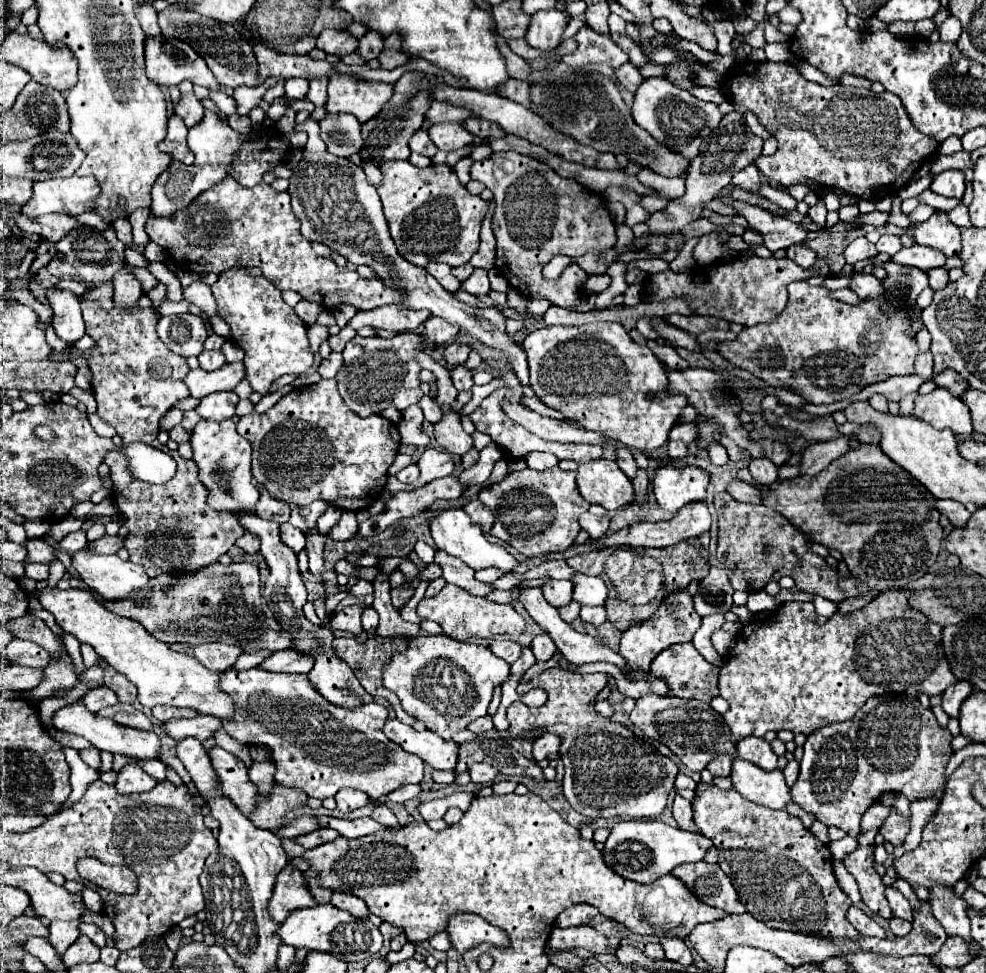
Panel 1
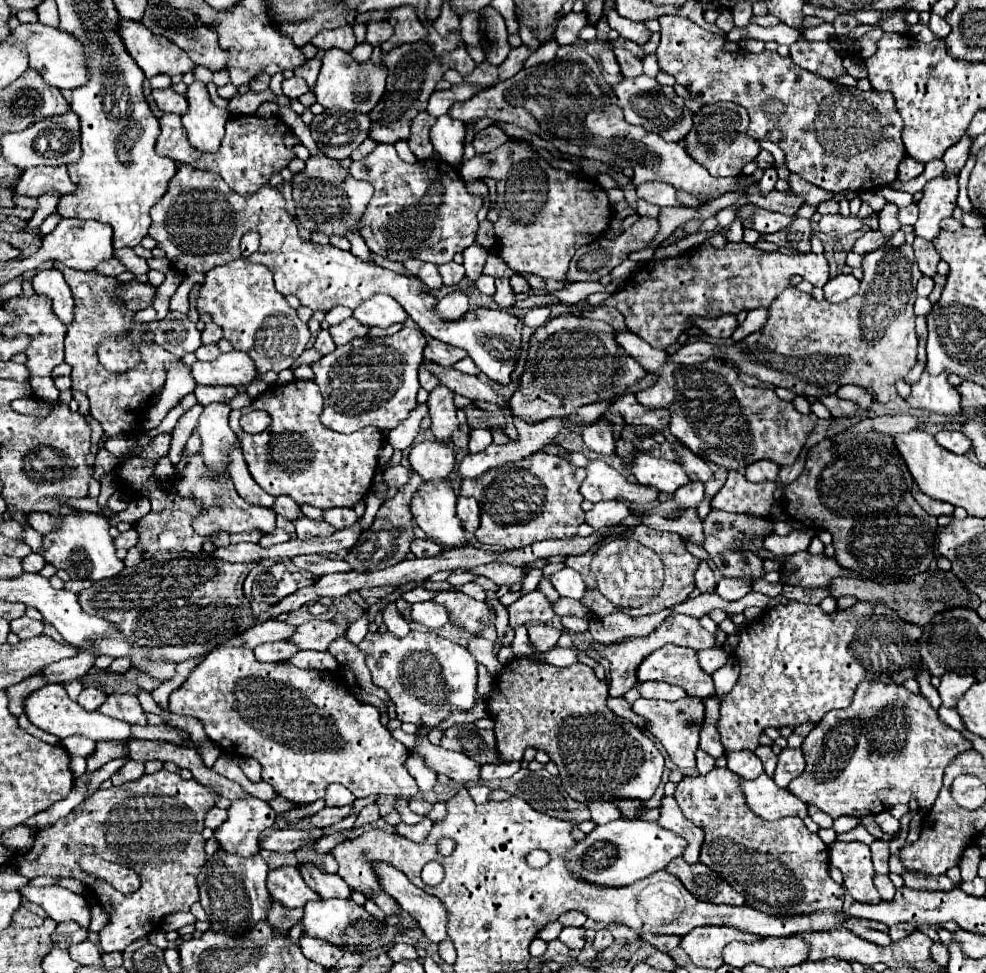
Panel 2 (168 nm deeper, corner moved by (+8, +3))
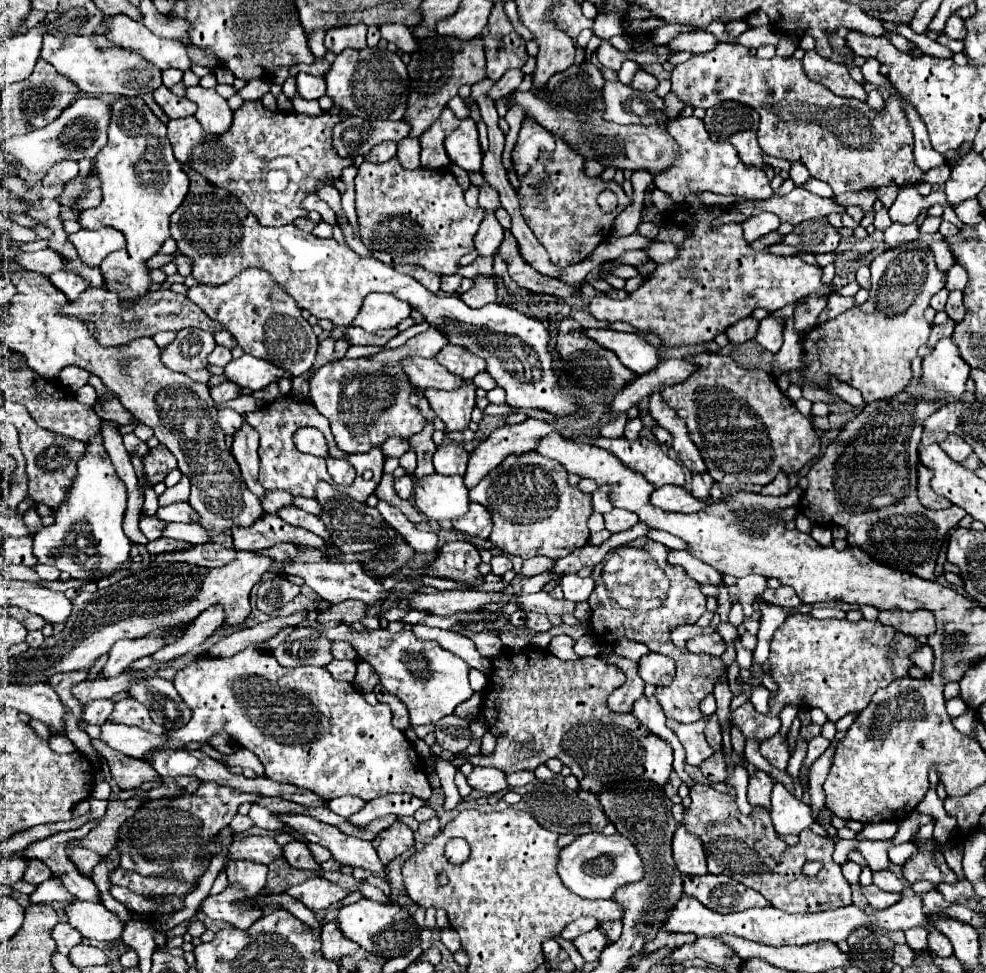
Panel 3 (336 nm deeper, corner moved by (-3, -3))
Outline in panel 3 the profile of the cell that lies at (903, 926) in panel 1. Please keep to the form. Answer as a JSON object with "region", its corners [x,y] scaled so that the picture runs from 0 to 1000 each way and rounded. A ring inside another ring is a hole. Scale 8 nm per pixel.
{"region":[[[922,954],[920,958],[918,958],[918,962],[920,962],[920,972],[924,974],[924,976],[928,976],[928,978],[934,978],[934,976],[938,976],[940,974],[940,956],[938,954]]]}

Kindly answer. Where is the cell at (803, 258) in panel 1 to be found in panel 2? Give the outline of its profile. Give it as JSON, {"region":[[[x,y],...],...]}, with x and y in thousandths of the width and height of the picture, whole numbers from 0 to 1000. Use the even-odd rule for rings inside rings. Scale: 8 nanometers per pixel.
{"region":[[[805,224],[805,228],[799,234],[791,236],[789,240],[779,240],[777,247],[789,253],[803,255],[807,259],[822,259],[822,240],[824,240],[822,226]]]}

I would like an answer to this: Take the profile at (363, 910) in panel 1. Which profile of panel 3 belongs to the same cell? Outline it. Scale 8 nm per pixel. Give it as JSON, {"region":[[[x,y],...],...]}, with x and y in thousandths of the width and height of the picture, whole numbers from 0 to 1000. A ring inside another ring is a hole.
{"region":[[[295,863],[293,867],[287,869],[287,882],[295,890],[299,890],[299,892],[309,892],[309,894],[322,894],[322,892],[326,892],[317,884],[313,872],[307,865],[301,865],[301,863]]]}

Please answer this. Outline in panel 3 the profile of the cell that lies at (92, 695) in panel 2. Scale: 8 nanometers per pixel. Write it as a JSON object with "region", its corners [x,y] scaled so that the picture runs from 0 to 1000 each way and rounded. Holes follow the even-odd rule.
{"region":[[[94,719],[94,721],[86,724],[86,728],[84,728],[84,740],[88,744],[102,746],[102,744],[109,742],[113,730],[115,730],[115,721],[113,719]]]}

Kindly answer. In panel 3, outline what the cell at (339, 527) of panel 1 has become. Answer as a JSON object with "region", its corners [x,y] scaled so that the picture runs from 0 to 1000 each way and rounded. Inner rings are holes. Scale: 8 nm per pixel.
{"region":[[[289,520],[289,522],[283,522],[283,524],[281,524],[281,530],[283,530],[285,534],[289,534],[291,539],[295,539],[295,541],[309,543],[309,545],[313,545],[313,547],[319,547],[322,551],[330,551],[330,555],[336,555],[336,553],[334,553],[334,547],[332,547],[332,543],[326,539],[326,534],[324,534],[322,530],[309,526],[309,524],[303,524],[303,522],[299,522],[299,520]]]}

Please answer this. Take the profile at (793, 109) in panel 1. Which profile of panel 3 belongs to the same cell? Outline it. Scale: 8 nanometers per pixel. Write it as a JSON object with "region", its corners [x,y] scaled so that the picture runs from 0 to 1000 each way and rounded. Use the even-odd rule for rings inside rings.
{"region":[[[729,45],[725,51],[717,55],[709,55],[695,66],[685,68],[681,76],[681,95],[687,97],[689,103],[703,111],[721,111],[735,103],[745,103],[760,107],[772,119],[770,125],[770,150],[776,158],[808,164],[818,171],[823,183],[839,187],[847,199],[863,197],[863,195],[889,195],[894,191],[920,191],[934,187],[955,191],[963,183],[965,171],[950,172],[937,177],[930,173],[926,162],[926,136],[918,117],[914,117],[912,101],[906,99],[904,105],[898,107],[894,115],[885,115],[877,105],[865,101],[851,101],[841,95],[837,88],[825,84],[814,74],[812,62],[808,60],[792,60],[786,58],[782,62],[772,62],[764,55],[758,55],[758,49],[752,45]]]}

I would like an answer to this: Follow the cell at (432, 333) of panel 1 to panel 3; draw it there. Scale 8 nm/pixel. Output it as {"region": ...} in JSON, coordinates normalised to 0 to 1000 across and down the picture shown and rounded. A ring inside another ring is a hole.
{"region":[[[482,284],[482,292],[468,302],[468,308],[476,317],[490,317],[496,310],[504,308],[504,288],[500,284]]]}

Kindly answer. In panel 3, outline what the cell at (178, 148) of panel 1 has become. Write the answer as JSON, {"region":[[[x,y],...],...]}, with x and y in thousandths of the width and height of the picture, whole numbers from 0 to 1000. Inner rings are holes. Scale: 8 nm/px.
{"region":[[[261,103],[246,105],[246,109],[236,115],[234,132],[226,138],[210,138],[198,119],[190,119],[182,123],[171,123],[169,142],[175,148],[177,162],[184,169],[194,171],[214,189],[228,193],[230,197],[240,201],[251,212],[251,216],[263,226],[265,232],[289,232],[303,222],[311,222],[311,216],[305,212],[311,199],[319,199],[324,189],[338,189],[338,185],[346,183],[348,173],[358,169],[358,162],[346,162],[336,148],[338,129],[354,119],[356,117],[340,119],[334,115],[328,115],[324,119],[311,119],[303,115],[275,115]]]}

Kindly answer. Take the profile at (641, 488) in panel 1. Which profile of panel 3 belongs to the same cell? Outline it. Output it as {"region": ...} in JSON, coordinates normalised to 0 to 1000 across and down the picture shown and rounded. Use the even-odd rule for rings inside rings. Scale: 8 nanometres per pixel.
{"region":[[[648,428],[642,430],[642,432],[636,432],[636,438],[634,438],[634,450],[638,450],[638,452],[648,450],[650,440],[652,440],[652,436],[650,436],[650,430],[648,430]]]}

